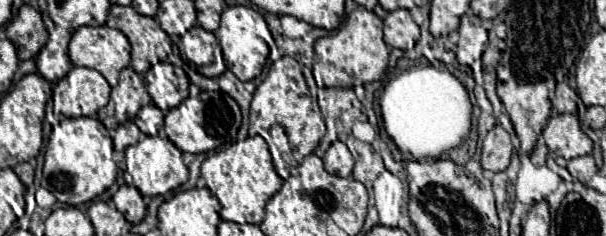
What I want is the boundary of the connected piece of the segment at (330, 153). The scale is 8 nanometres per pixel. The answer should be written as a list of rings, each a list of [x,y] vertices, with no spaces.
[[[336,140],[324,154],[324,168],[334,174],[334,176],[342,176],[342,178],[350,178],[352,176],[352,168],[354,168],[354,158],[350,154],[350,150],[346,148],[344,142]]]

